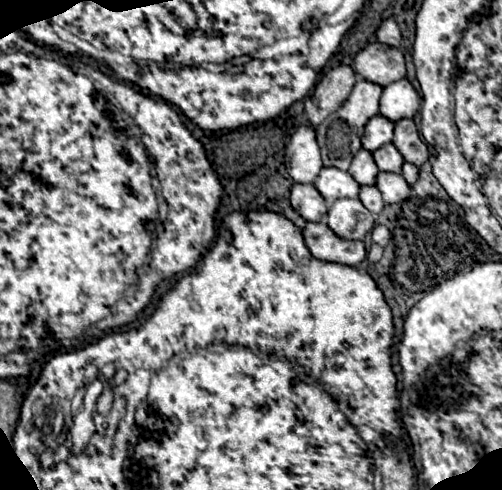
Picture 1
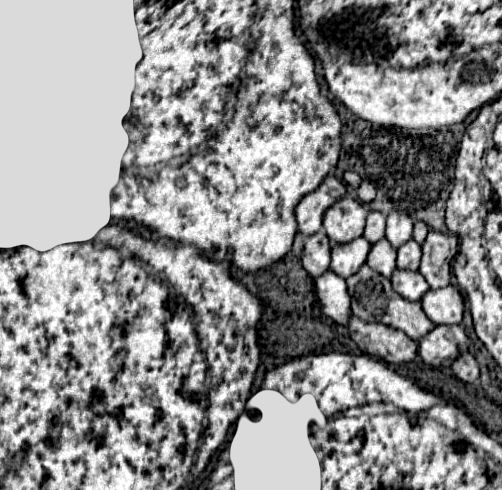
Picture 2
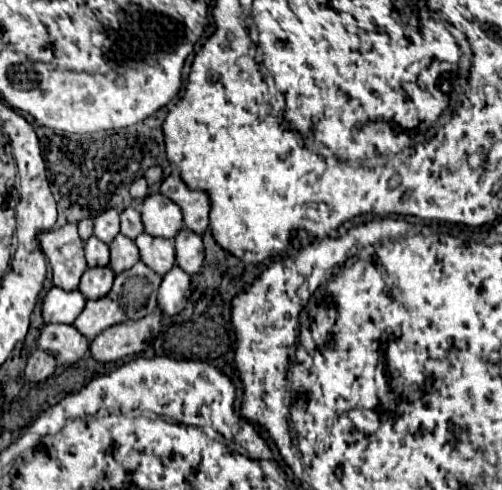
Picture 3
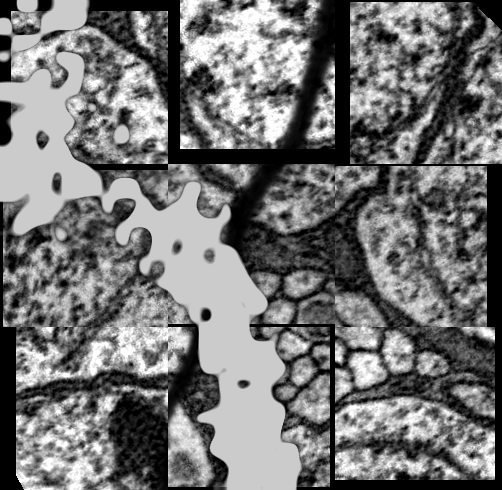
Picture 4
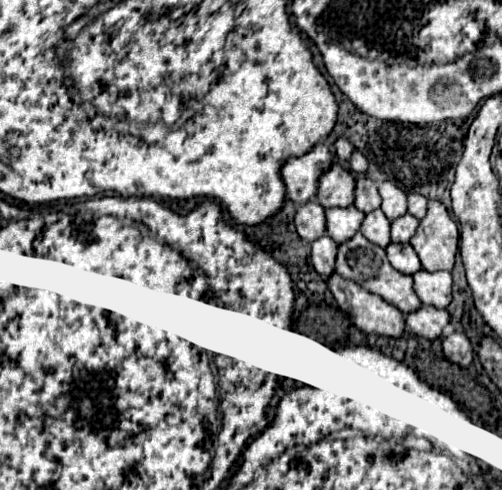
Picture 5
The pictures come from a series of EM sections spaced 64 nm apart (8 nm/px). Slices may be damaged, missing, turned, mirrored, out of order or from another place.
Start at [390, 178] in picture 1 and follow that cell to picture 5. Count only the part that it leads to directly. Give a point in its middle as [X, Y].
[393, 201]

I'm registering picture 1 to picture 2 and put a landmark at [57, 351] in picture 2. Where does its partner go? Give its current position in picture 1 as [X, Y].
[31, 240]

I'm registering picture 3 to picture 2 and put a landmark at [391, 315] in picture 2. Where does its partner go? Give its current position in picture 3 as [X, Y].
[110, 315]

